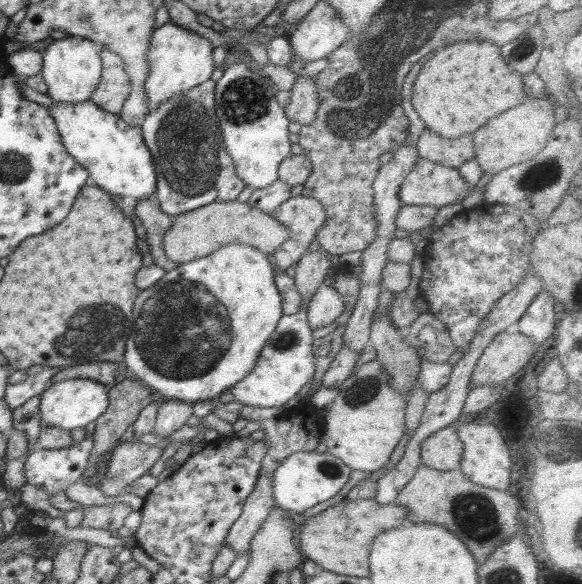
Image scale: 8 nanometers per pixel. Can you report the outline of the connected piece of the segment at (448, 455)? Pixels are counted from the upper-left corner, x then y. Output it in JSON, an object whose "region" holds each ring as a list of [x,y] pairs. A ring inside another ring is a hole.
{"region":[[[455,426],[436,430],[420,445],[423,465],[442,471],[460,468],[464,444],[459,440]]]}

